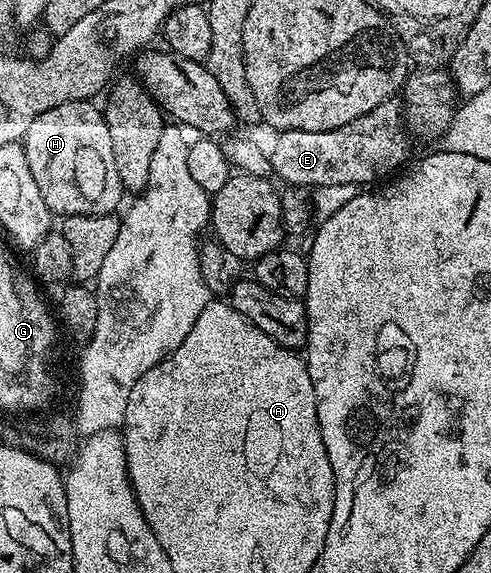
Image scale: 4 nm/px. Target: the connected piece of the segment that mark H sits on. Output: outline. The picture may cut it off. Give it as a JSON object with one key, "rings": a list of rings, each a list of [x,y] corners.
{"rings":[[[90,101],[56,105],[56,109],[40,113],[40,117],[28,125],[28,133],[21,141],[28,169],[32,171],[32,177],[36,177],[36,185],[40,188],[40,197],[44,197],[44,205],[48,205],[55,216],[112,215],[119,210],[118,202],[124,196],[120,175],[116,173],[116,157],[112,157],[112,133],[108,133],[105,114],[99,108],[97,111],[94,105]]]}

